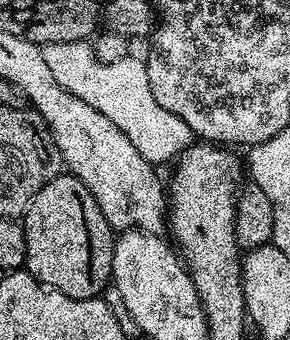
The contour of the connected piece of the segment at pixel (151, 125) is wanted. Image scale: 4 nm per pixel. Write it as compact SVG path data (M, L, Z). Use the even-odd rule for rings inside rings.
M89 41L75 43L47 43L41 46L43 60L55 75L55 83L71 95L75 95L95 111L99 111L131 139L135 151L143 155L149 164L161 167L164 161L172 162L187 146L194 144L195 134L179 115L163 111L151 95L151 83L147 83L147 67L144 60L136 61L133 55L119 59L119 63L103 63L95 59L95 51Z

